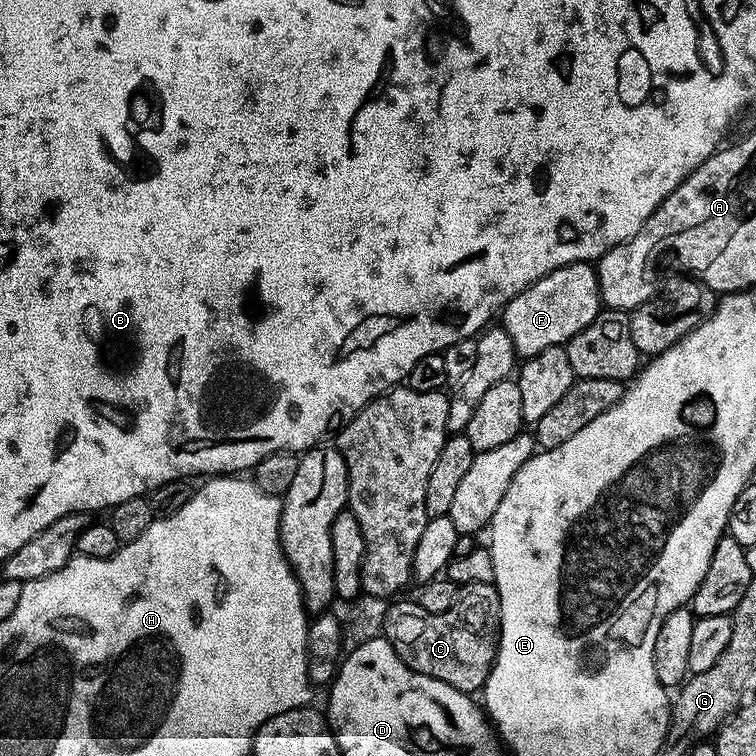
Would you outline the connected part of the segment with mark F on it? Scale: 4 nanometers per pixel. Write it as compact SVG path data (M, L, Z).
M591 263L567 264L534 282L519 292L502 309L502 327L514 342L517 357L527 358L567 345L578 330L590 326L601 315L602 301L596 269Z

